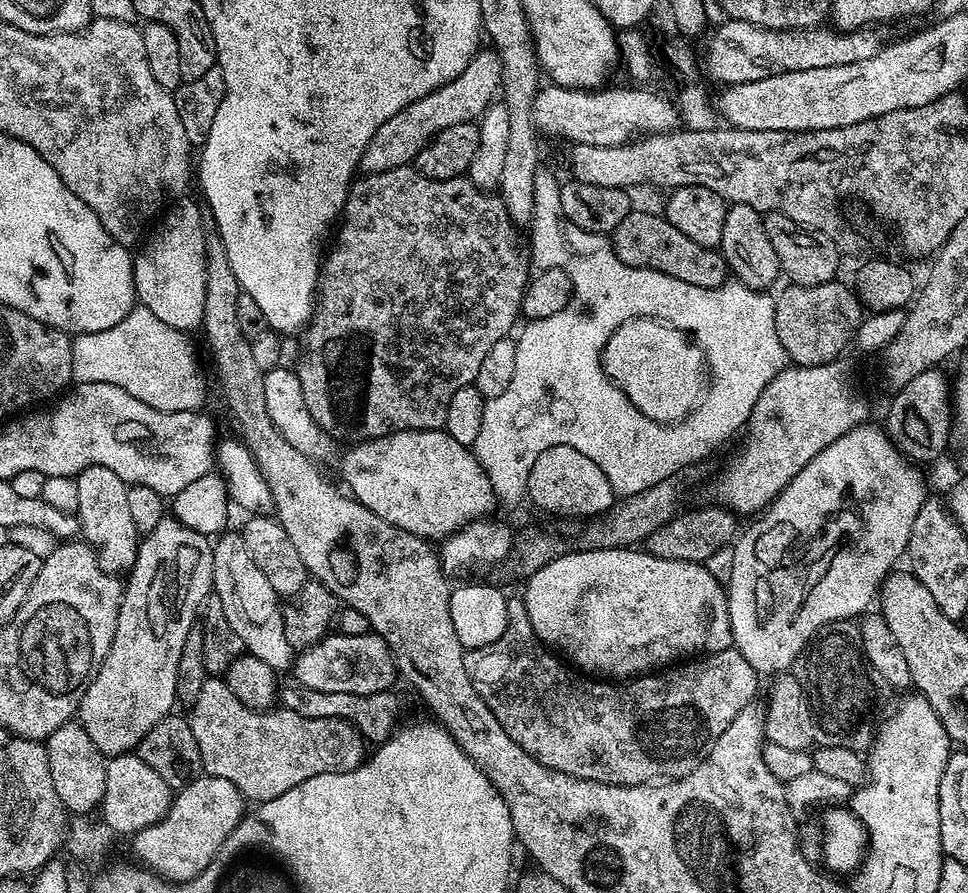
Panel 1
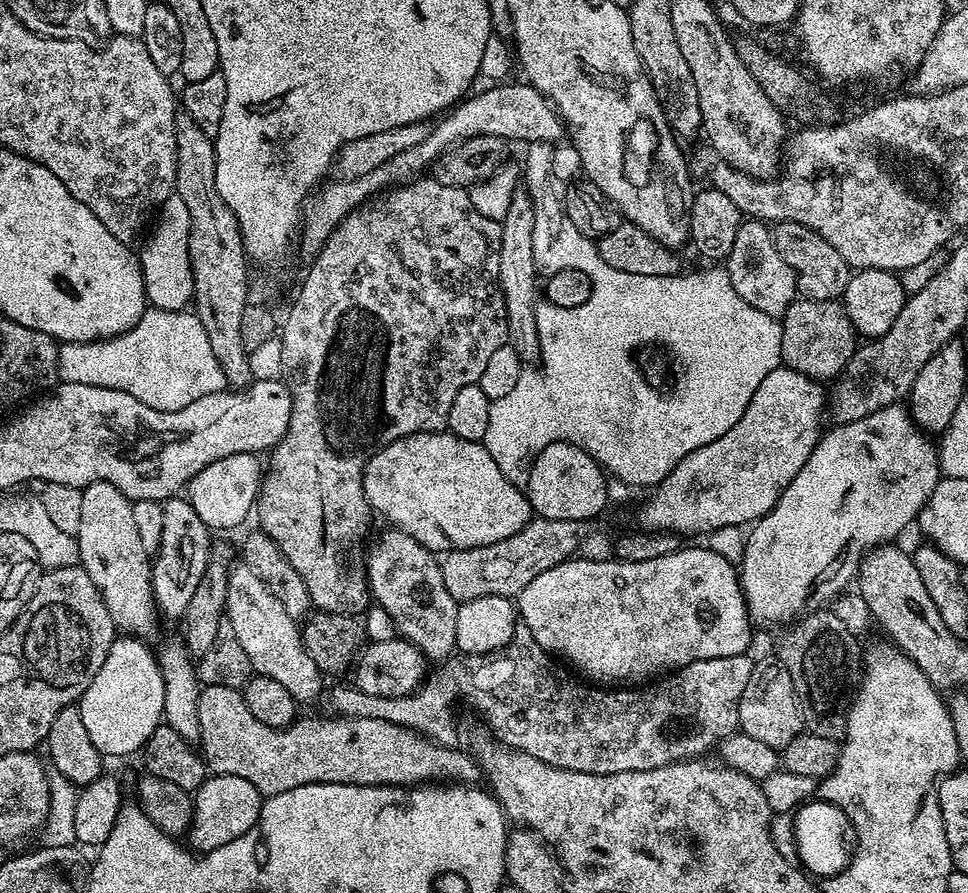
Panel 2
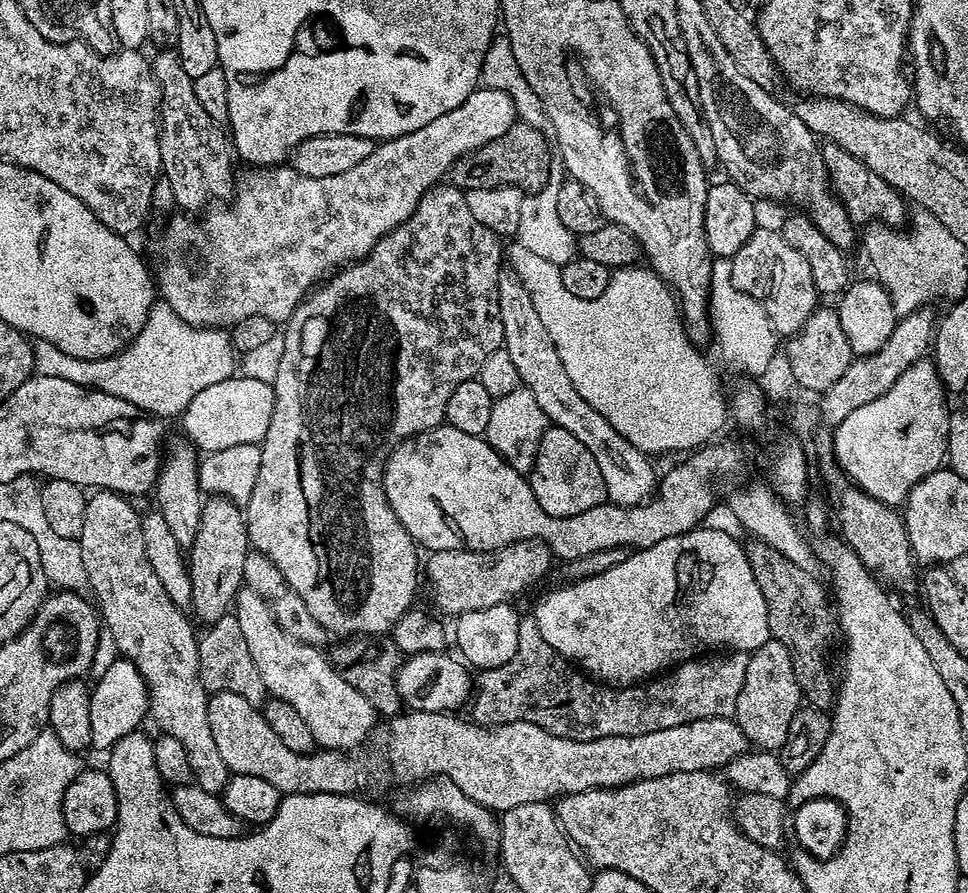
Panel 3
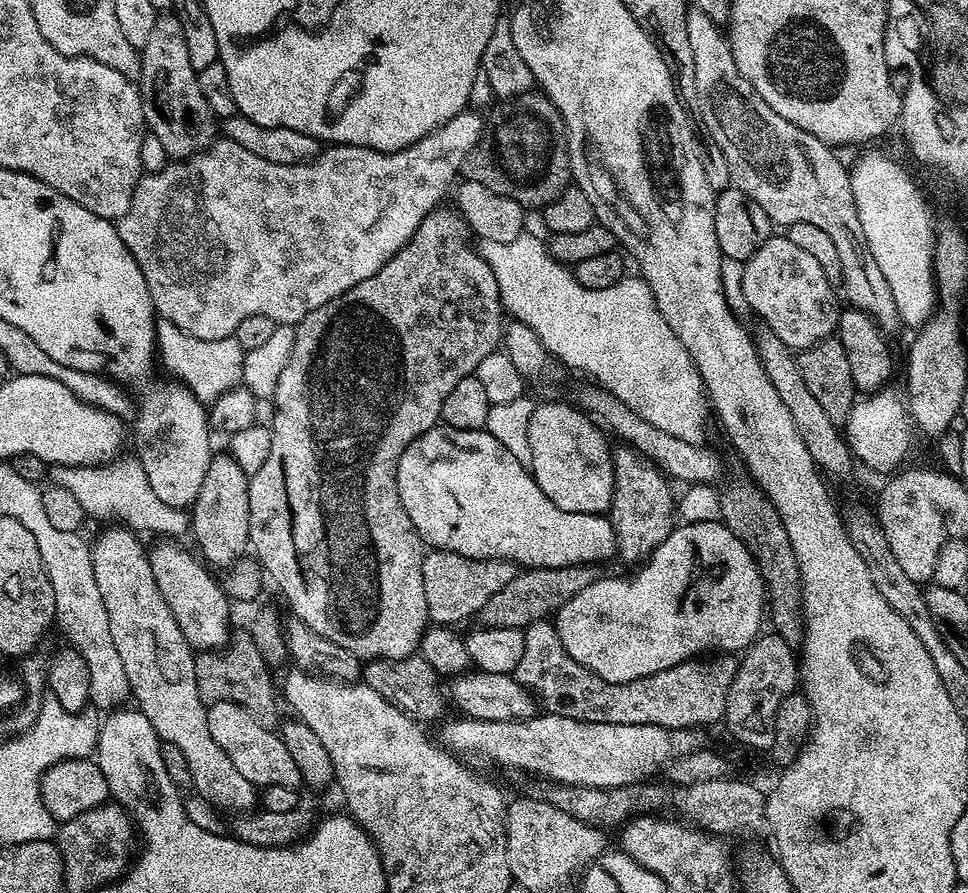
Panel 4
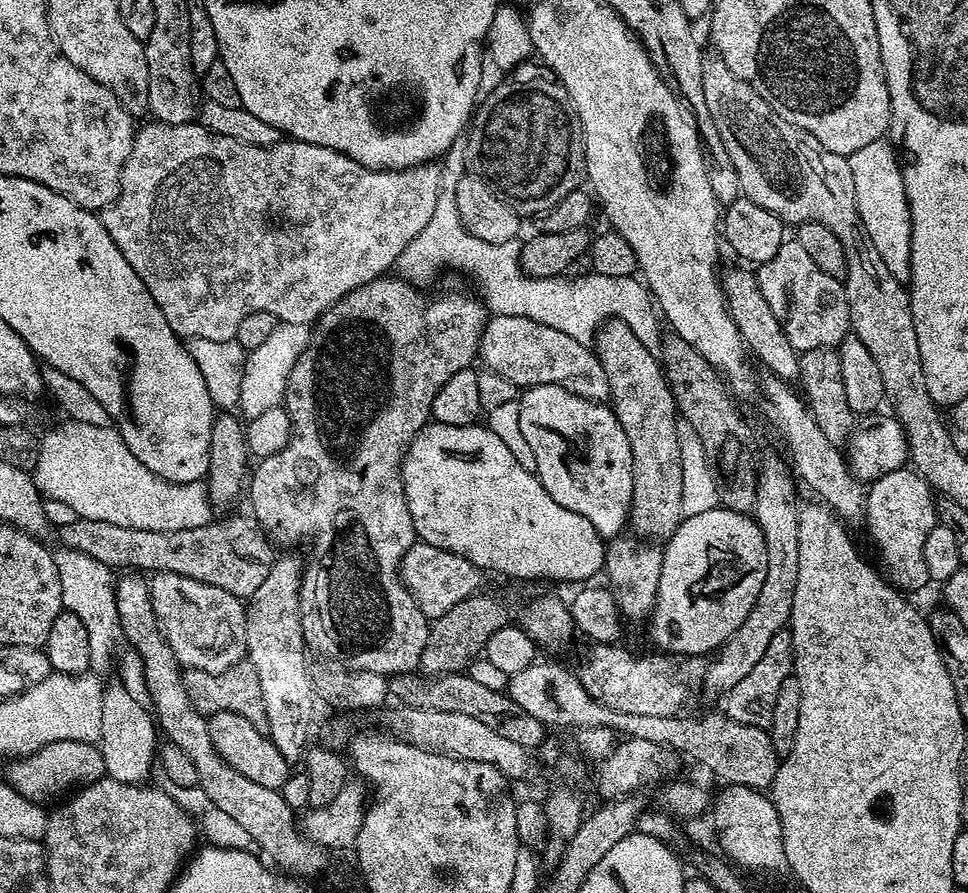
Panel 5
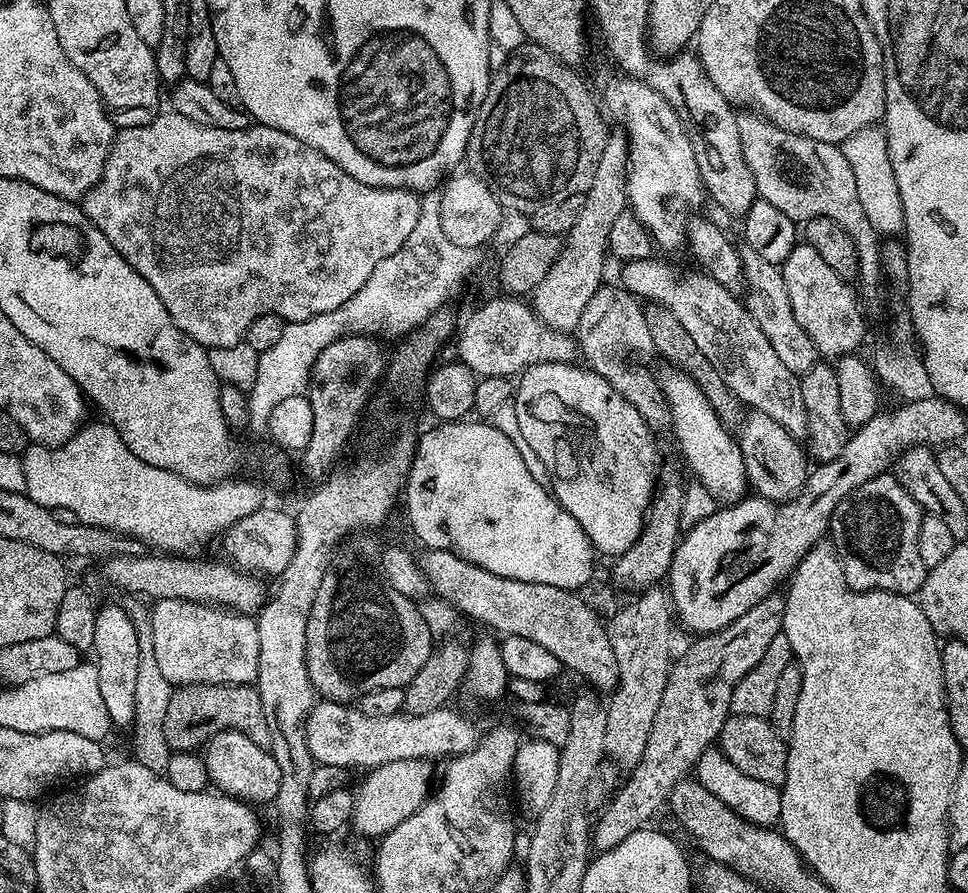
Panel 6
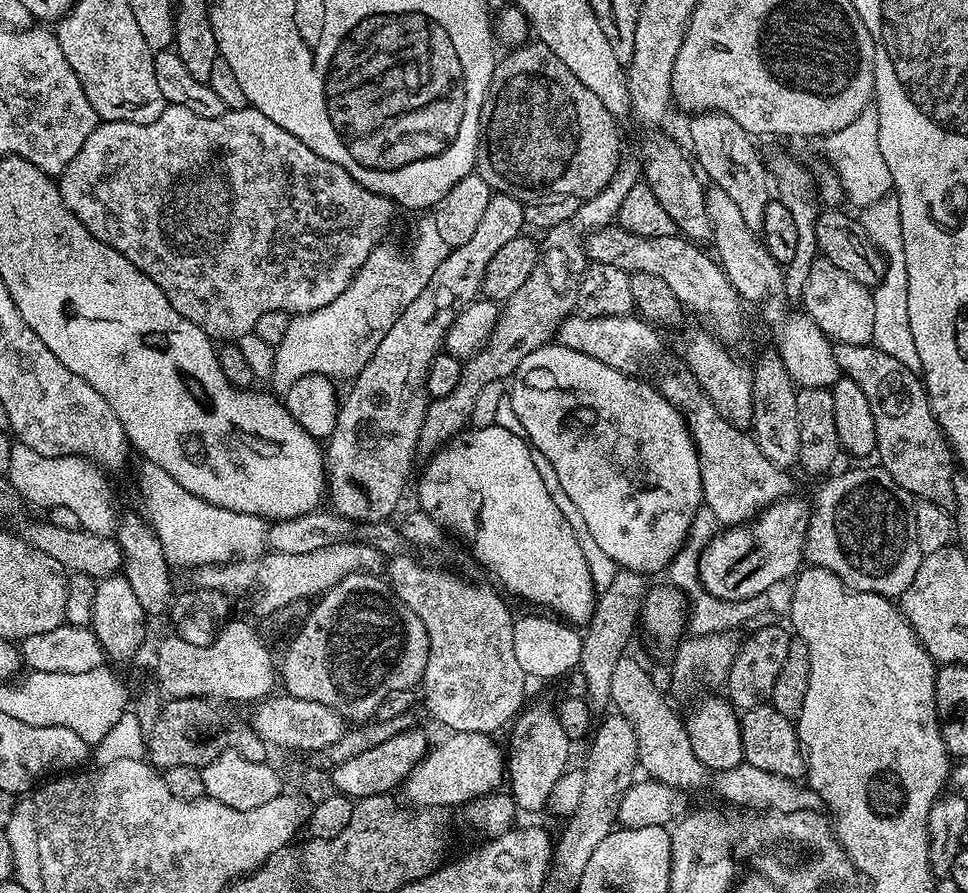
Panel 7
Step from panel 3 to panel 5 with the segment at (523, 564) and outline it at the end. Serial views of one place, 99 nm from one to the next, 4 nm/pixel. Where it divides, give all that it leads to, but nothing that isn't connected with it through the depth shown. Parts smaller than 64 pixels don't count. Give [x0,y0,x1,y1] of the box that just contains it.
[398,542,481,622]

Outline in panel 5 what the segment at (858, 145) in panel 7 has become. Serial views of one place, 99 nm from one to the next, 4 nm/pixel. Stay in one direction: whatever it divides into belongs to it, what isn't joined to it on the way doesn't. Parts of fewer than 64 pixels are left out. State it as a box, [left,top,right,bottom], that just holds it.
[847,139,912,282]

